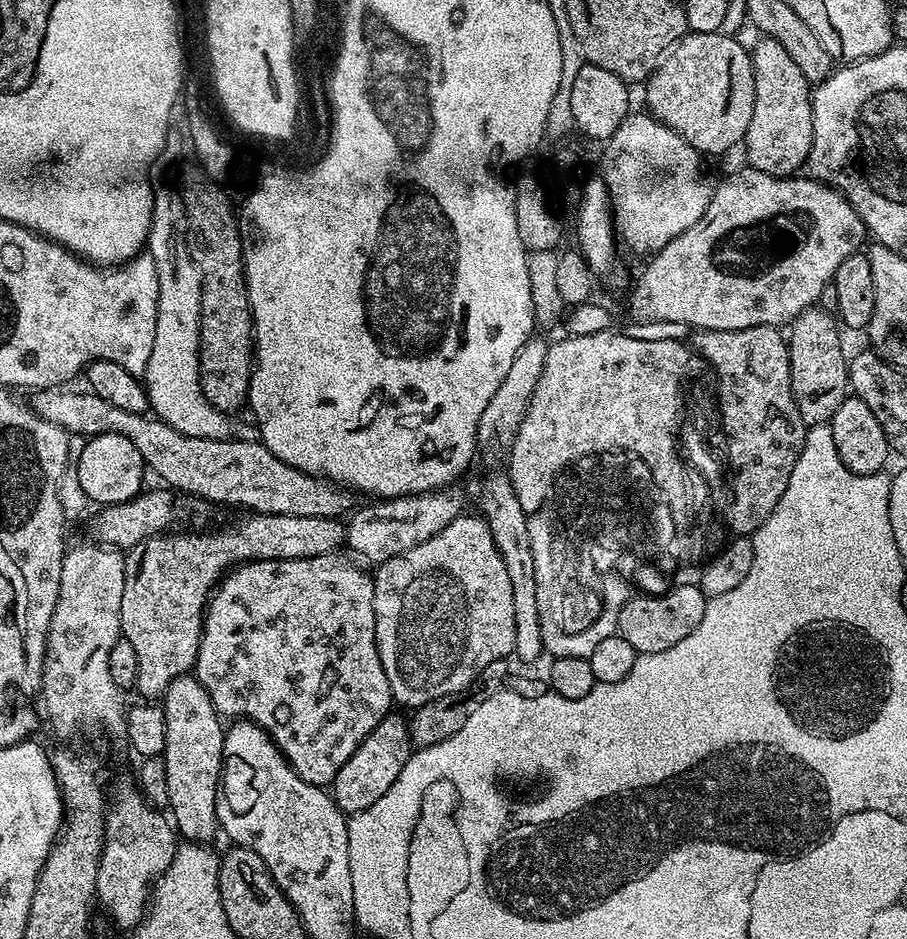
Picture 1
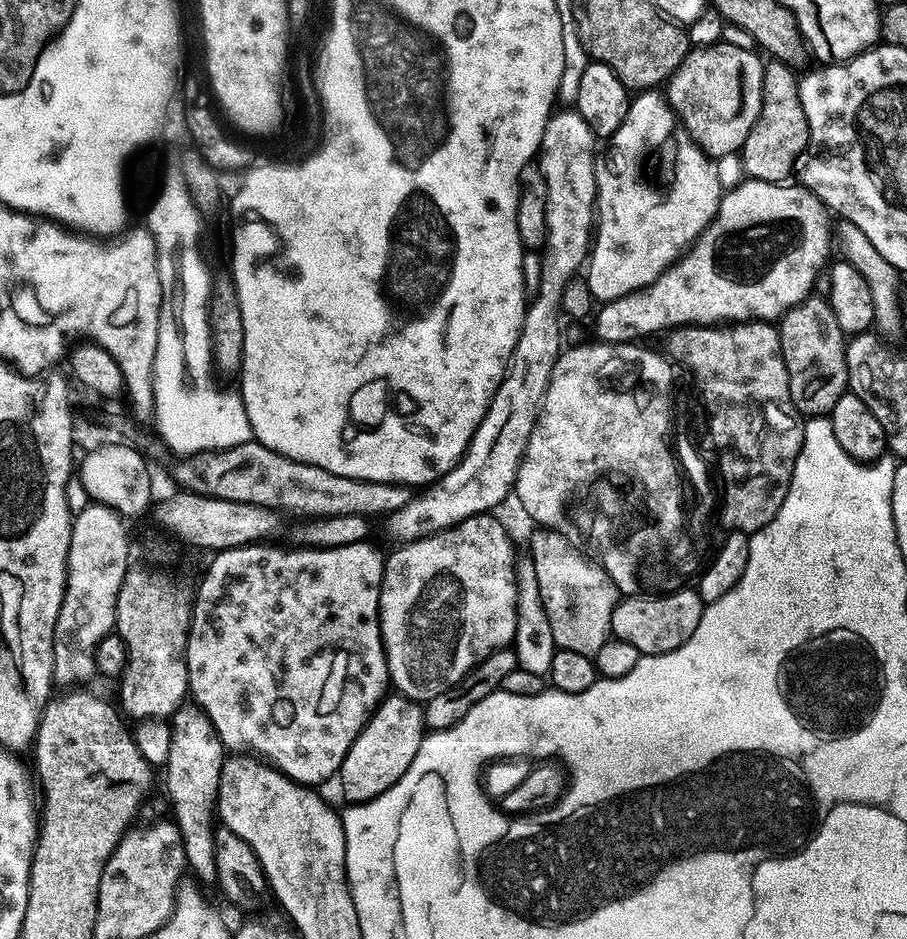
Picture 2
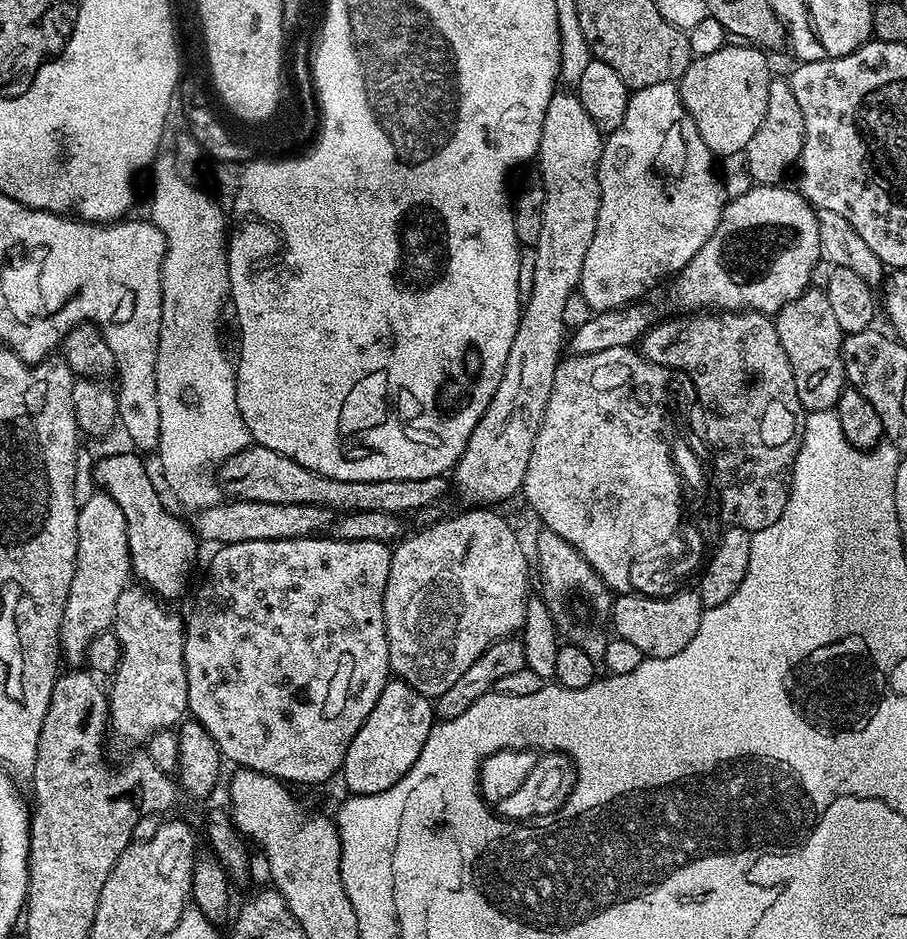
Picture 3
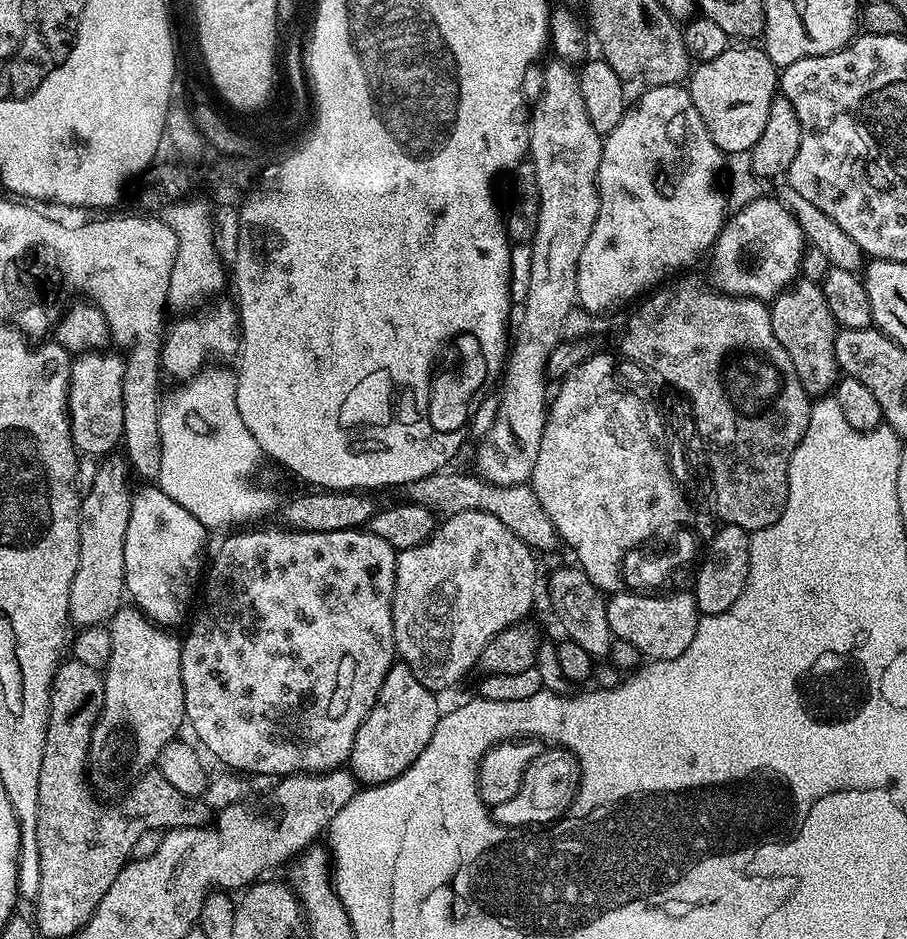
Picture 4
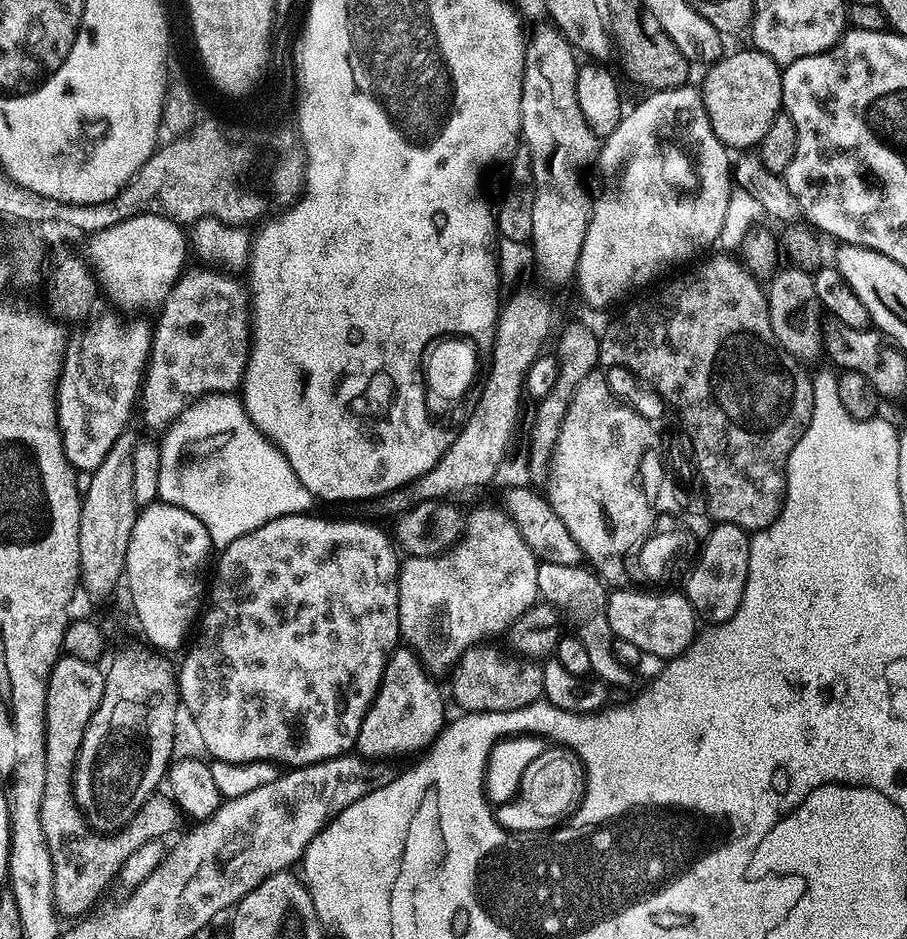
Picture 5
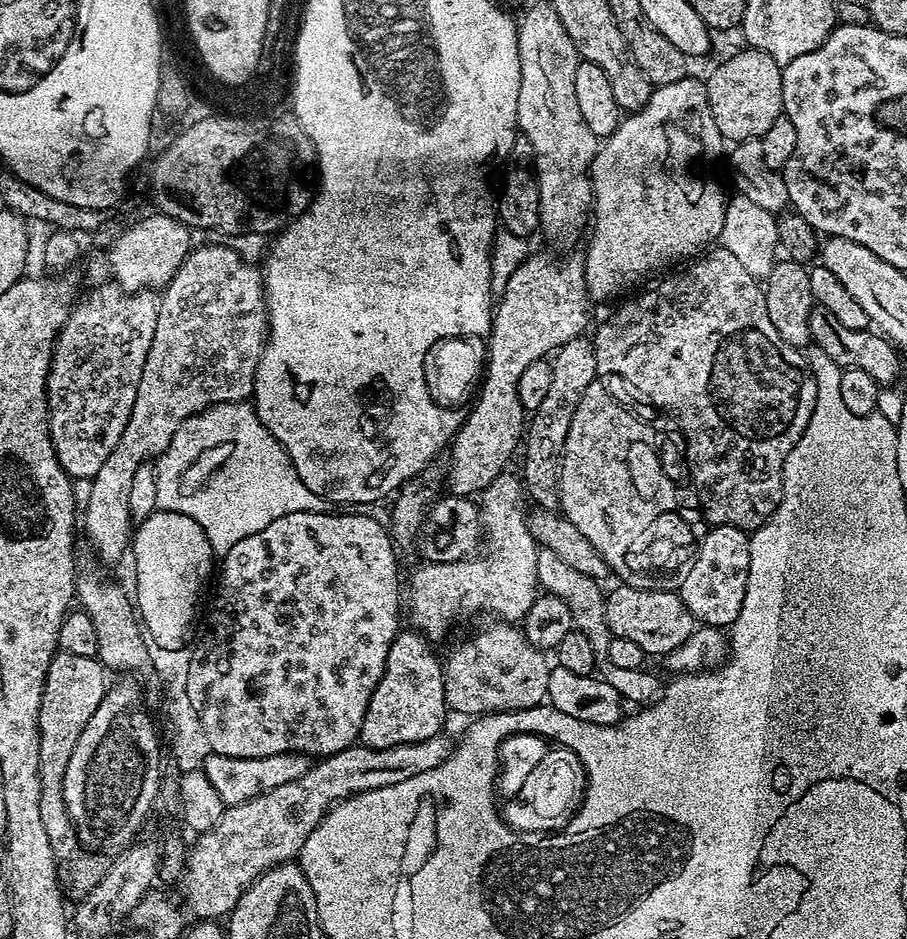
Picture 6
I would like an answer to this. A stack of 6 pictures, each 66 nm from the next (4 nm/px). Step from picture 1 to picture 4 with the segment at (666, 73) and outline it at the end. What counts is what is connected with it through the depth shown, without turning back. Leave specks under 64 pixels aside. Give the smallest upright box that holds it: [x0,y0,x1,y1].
[686,46,778,154]

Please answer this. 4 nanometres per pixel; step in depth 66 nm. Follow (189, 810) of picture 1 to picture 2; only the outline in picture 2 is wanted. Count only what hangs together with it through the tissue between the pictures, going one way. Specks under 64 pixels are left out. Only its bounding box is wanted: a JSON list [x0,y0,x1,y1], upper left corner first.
[164,702,226,880]

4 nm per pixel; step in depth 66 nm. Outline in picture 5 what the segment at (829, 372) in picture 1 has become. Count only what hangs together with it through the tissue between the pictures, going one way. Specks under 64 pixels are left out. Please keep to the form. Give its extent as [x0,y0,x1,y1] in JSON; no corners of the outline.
[766,266,825,366]

